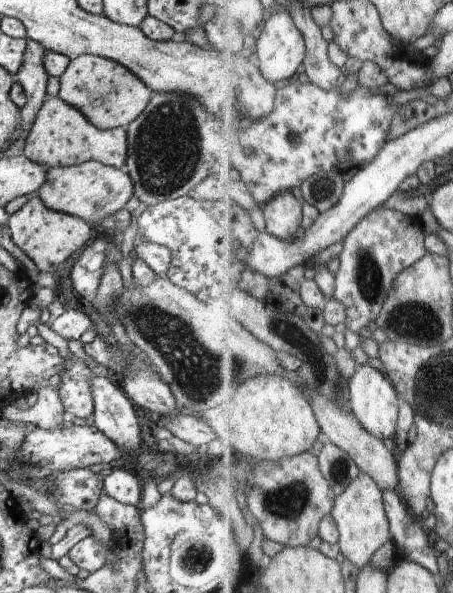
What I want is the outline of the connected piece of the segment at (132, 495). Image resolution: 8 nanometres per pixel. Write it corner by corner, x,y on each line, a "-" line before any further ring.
122,466
113,467
110,474
104,477
103,490
108,496
124,504
139,506
142,481
133,469

